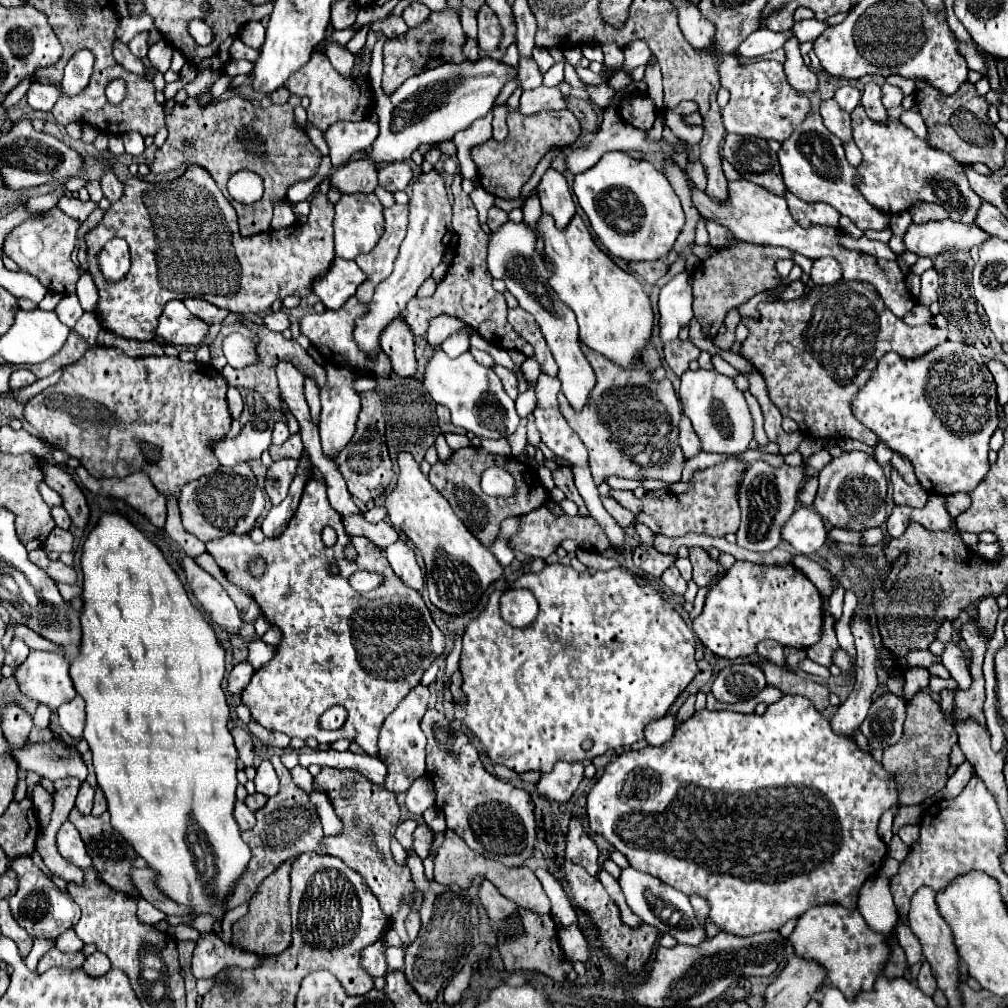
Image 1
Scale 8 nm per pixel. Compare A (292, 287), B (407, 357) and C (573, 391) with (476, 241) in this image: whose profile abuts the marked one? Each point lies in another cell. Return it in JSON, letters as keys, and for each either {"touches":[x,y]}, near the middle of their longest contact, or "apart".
{"A":"apart","B":{"touches":[408,324]},"C":{"touches":[486,257]}}

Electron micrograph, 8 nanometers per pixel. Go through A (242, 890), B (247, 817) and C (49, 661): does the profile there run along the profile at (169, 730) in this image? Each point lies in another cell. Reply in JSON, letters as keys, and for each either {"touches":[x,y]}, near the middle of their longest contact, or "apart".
{"A":{"touches":[243,871]},"B":{"touches":[235,819]},"C":{"touches":[72,680]}}

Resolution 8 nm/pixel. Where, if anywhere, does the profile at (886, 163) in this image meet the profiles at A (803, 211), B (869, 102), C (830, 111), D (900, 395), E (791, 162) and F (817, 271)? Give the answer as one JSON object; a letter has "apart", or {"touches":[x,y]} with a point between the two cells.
{"A":"apart","B":{"touches":[871,118]},"C":{"touches":[851,127]},"D":"apart","E":{"touches":[865,199]},"F":"apart"}

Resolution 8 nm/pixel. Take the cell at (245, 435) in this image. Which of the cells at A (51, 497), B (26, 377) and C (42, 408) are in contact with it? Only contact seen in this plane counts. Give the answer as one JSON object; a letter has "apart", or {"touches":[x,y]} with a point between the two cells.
{"A":"apart","B":"apart","C":{"touches":[212,450]}}

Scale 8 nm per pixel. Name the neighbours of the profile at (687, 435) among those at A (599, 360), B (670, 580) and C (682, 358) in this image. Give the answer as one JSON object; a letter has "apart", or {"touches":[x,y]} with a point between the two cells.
{"A":{"touches":[678,438]},"B":"apart","C":"apart"}

